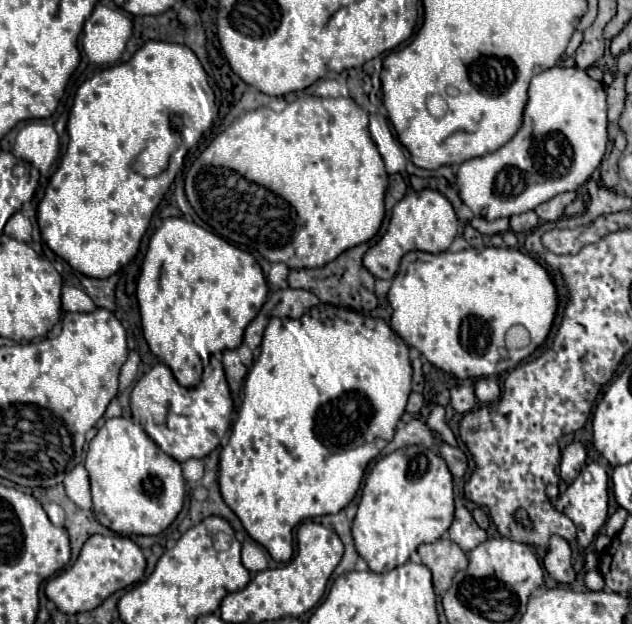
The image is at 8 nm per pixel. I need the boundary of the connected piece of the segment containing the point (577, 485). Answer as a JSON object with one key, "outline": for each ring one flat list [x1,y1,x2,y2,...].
{"outline":[[589,463,583,467,583,471,579,473,579,477,557,497,557,501,553,501,553,507,557,511,561,511,563,515,567,515,575,527,577,527,577,541,581,547,587,547,595,533,603,527,603,523,607,521,607,507,609,507,609,477,605,473,605,469,599,463]]}

